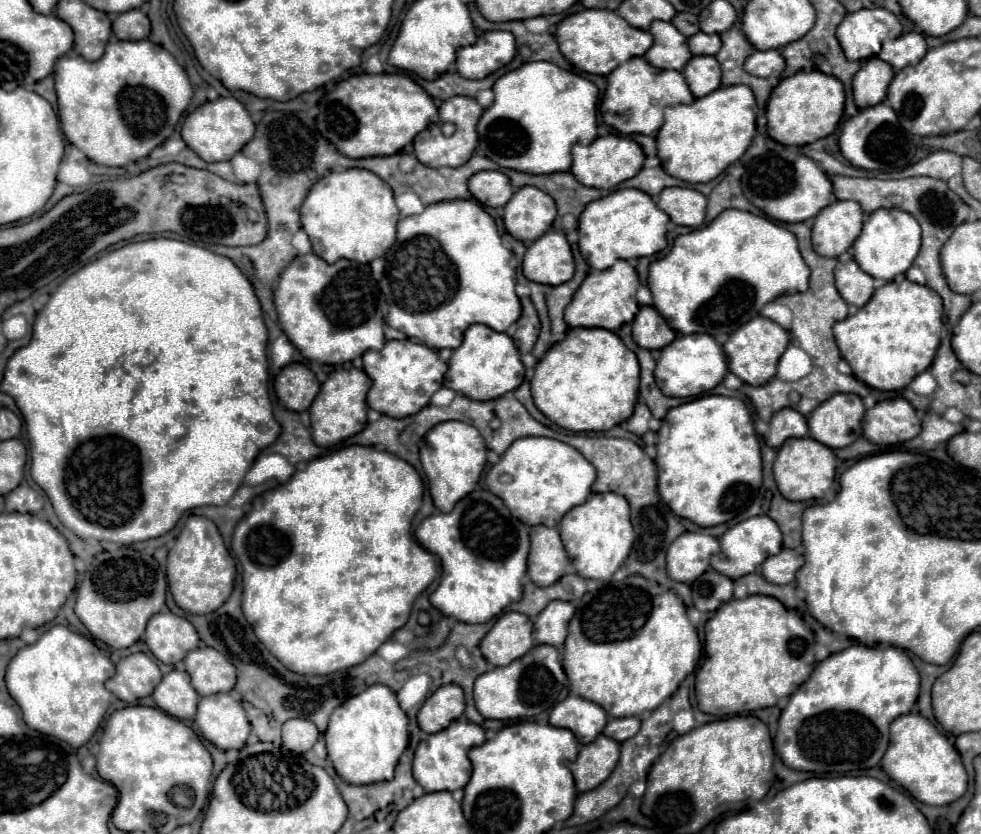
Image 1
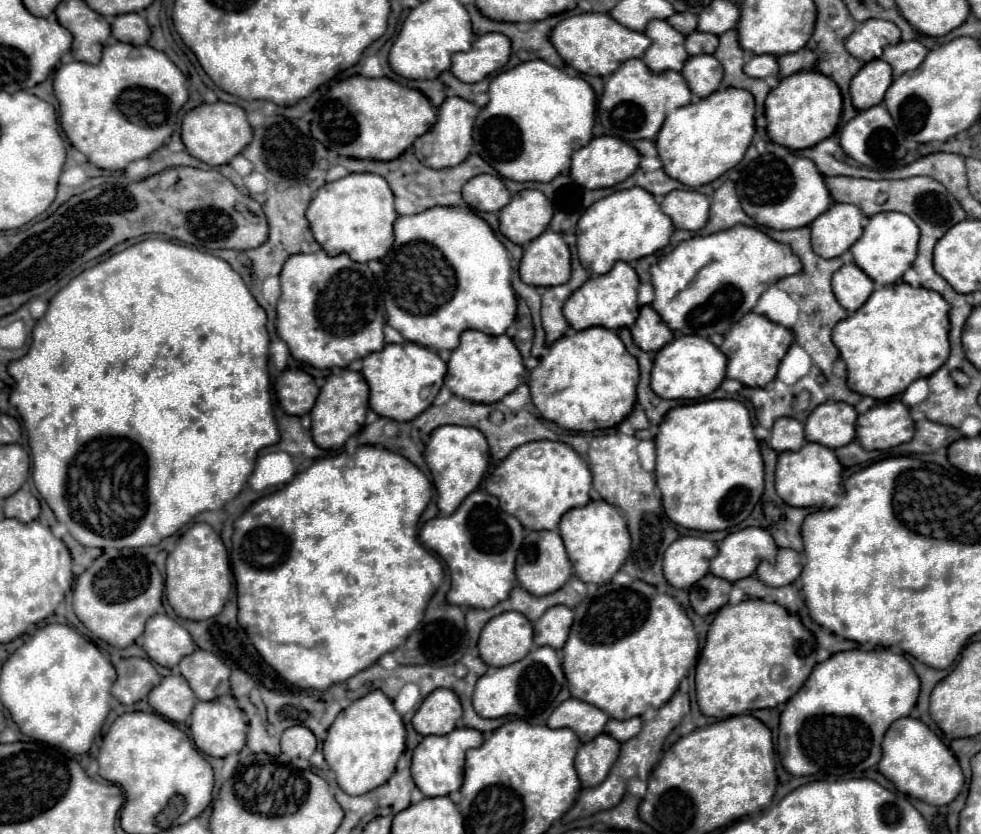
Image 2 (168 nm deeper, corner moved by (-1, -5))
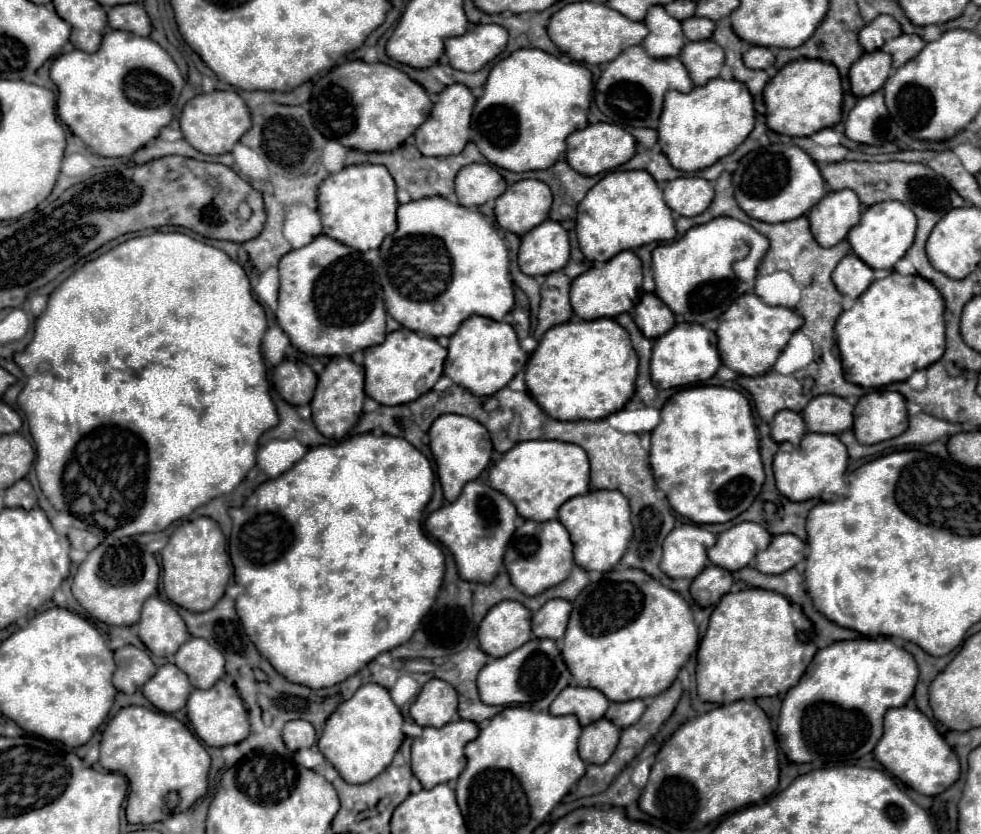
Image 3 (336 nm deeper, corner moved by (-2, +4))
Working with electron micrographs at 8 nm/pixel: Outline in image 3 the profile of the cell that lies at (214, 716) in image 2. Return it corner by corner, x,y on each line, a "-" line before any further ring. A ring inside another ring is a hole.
220,679
210,689
194,689
186,701
188,719
196,731
196,735
208,745
208,747
226,747
236,745
248,737
248,711
244,709
244,703
230,679

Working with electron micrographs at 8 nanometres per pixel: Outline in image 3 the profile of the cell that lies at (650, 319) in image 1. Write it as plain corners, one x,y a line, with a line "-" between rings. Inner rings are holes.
644,293
634,309
634,321
644,337
656,339
674,327
674,313
654,293

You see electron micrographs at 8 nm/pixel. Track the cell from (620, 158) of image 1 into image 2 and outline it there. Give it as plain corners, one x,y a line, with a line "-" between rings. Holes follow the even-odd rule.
599,136
593,138
587,146
581,150
573,152
573,168
571,168
571,178
587,188
587,190
597,190
597,188
611,188
623,180
627,180
637,168
639,168
639,152
629,146
627,142
615,138
615,136

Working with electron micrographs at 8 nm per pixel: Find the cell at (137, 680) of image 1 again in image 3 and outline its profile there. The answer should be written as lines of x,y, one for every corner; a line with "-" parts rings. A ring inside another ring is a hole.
134,645
116,649
114,659
116,671
112,675
112,683
122,693
138,691
156,673
156,665
148,657
148,653
136,649

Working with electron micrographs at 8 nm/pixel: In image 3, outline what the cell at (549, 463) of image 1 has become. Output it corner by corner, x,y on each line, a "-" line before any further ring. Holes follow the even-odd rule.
522,441
490,469
490,485
504,493
524,519
556,519
560,505
588,491
590,465
586,451
564,441

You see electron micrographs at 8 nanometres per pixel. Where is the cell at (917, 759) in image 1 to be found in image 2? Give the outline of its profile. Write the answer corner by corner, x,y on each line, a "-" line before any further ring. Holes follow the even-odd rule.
899,718
889,726
883,742
883,758
879,762
879,772
895,784
903,794
915,796
931,806
951,804
965,784
965,776
959,768
953,752
941,742
941,738
931,732
927,724
913,718

